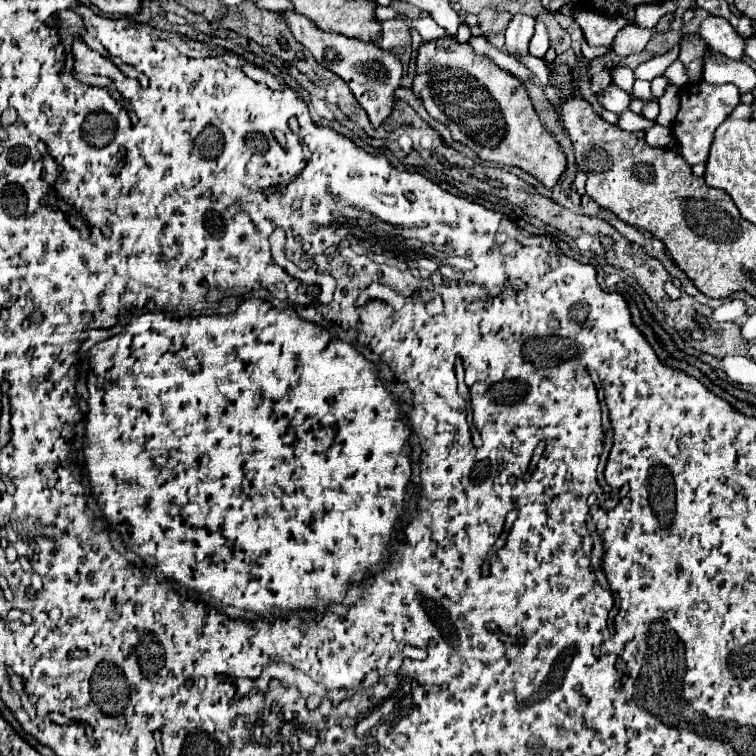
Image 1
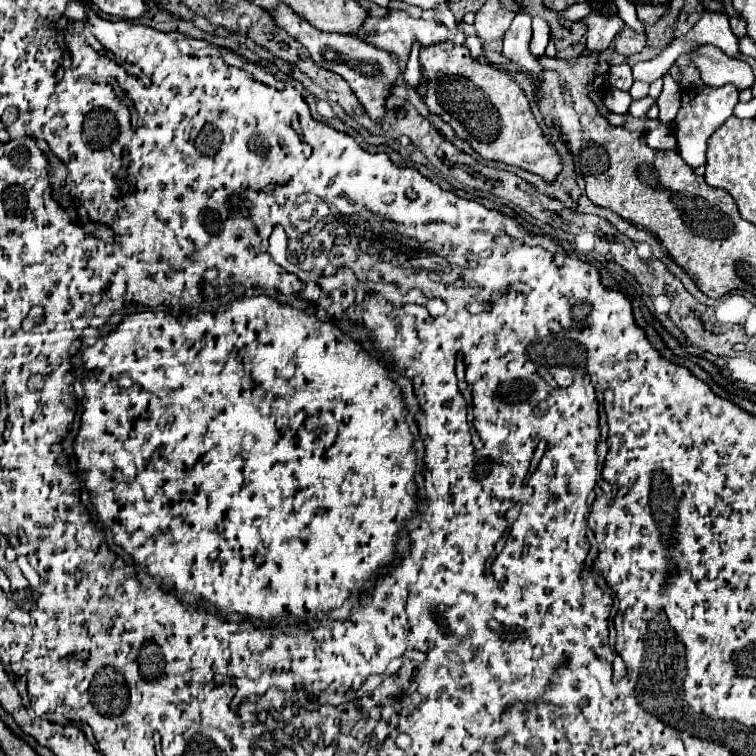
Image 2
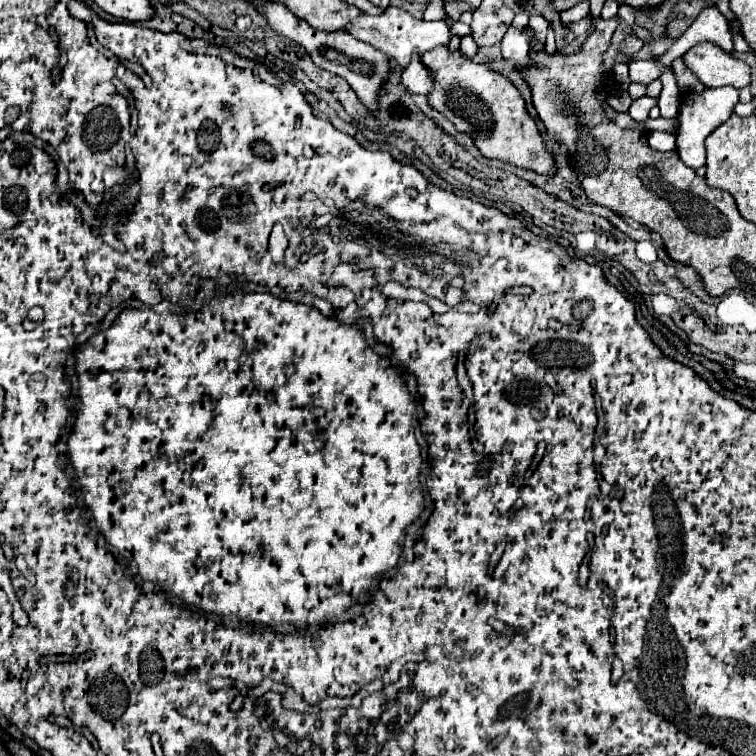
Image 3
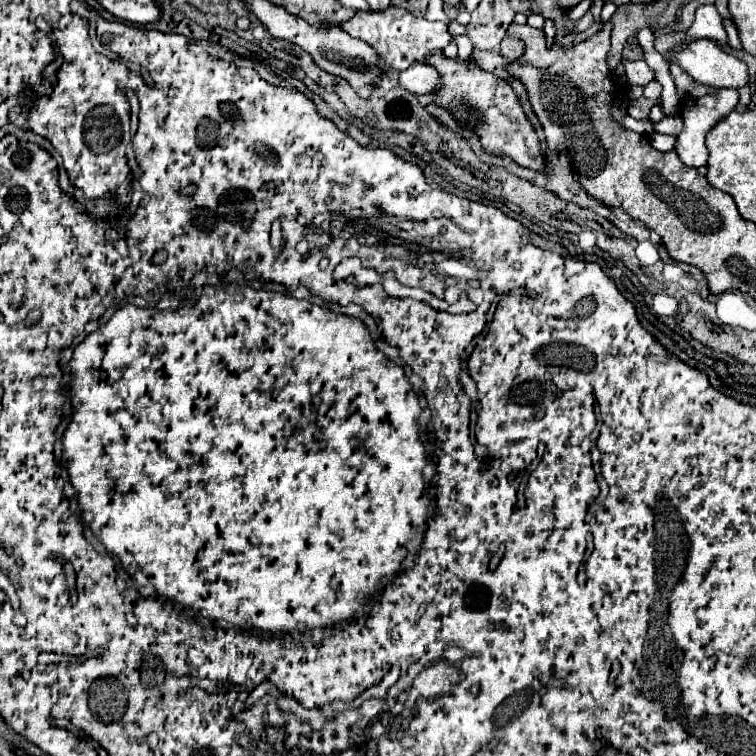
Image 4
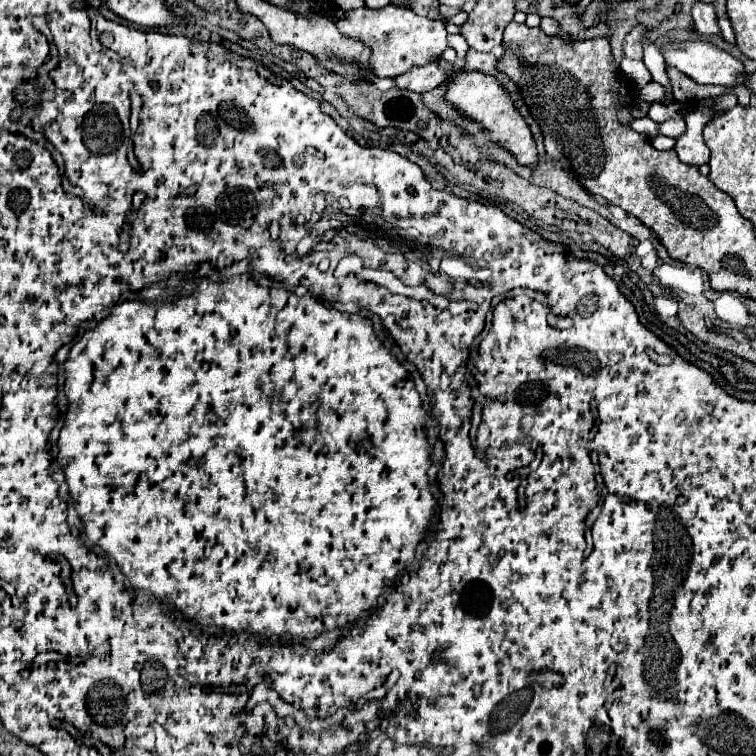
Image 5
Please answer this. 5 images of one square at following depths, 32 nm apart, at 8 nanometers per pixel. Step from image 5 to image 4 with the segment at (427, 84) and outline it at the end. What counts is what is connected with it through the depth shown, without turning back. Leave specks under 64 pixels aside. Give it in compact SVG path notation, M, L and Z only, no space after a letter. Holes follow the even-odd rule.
M420 62L412 64L412 68L400 74L400 86L414 94L430 94L436 88L438 80L438 70Z

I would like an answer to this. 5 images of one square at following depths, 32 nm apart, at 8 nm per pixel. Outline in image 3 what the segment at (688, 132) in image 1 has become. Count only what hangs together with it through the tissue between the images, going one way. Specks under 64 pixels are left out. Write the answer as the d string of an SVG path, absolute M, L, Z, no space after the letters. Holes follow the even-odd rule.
M722 86L722 88L706 88L702 94L686 92L682 96L682 104L678 110L678 132L676 132L676 152L688 164L690 168L700 168L706 164L706 146L704 140L720 126L724 124L734 106L738 104L738 90L734 86Z

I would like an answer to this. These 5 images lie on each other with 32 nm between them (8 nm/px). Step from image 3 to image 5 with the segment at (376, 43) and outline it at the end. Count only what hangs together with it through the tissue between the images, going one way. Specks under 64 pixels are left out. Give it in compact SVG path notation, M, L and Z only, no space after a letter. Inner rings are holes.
M388 4L382 10L358 8L350 10L346 18L338 20L336 26L350 38L364 42L372 50L372 70L380 78L394 78L408 72L414 66L426 66L440 56L448 46L448 32L444 22L432 22L426 16L416 16L412 10Z

